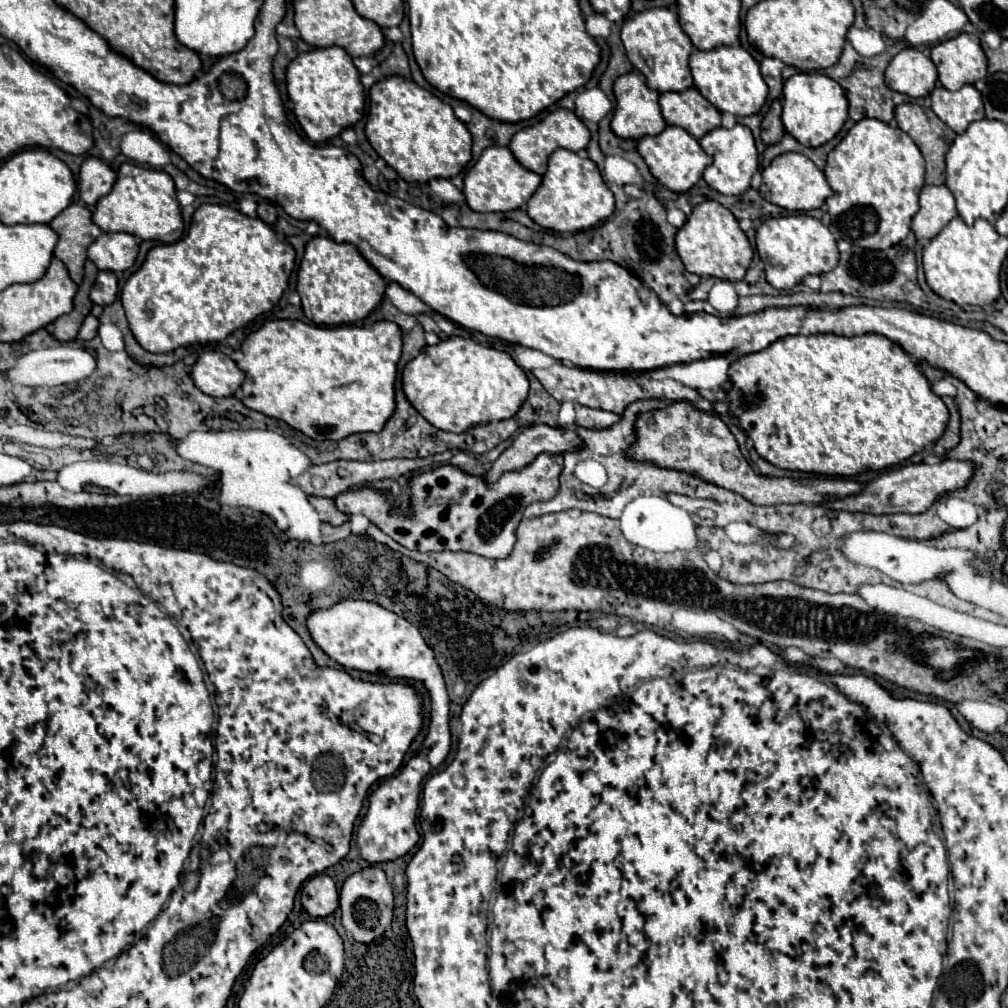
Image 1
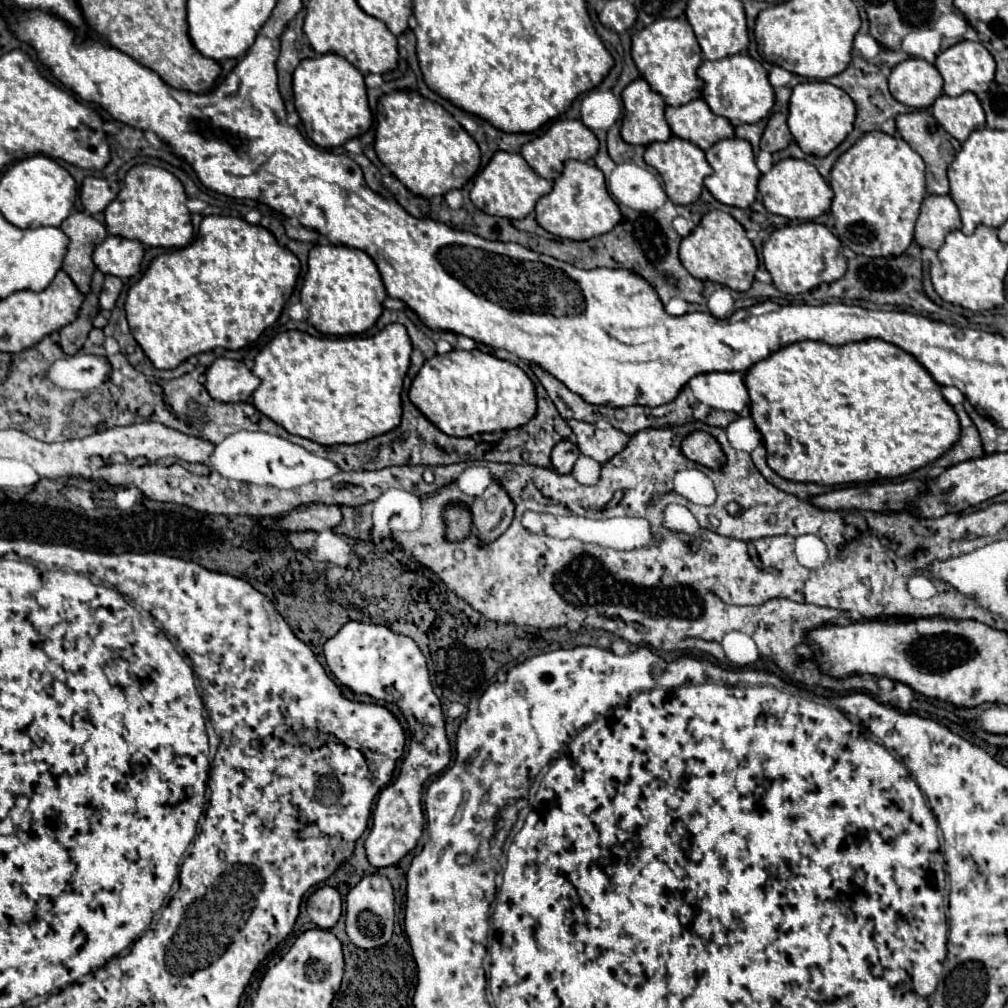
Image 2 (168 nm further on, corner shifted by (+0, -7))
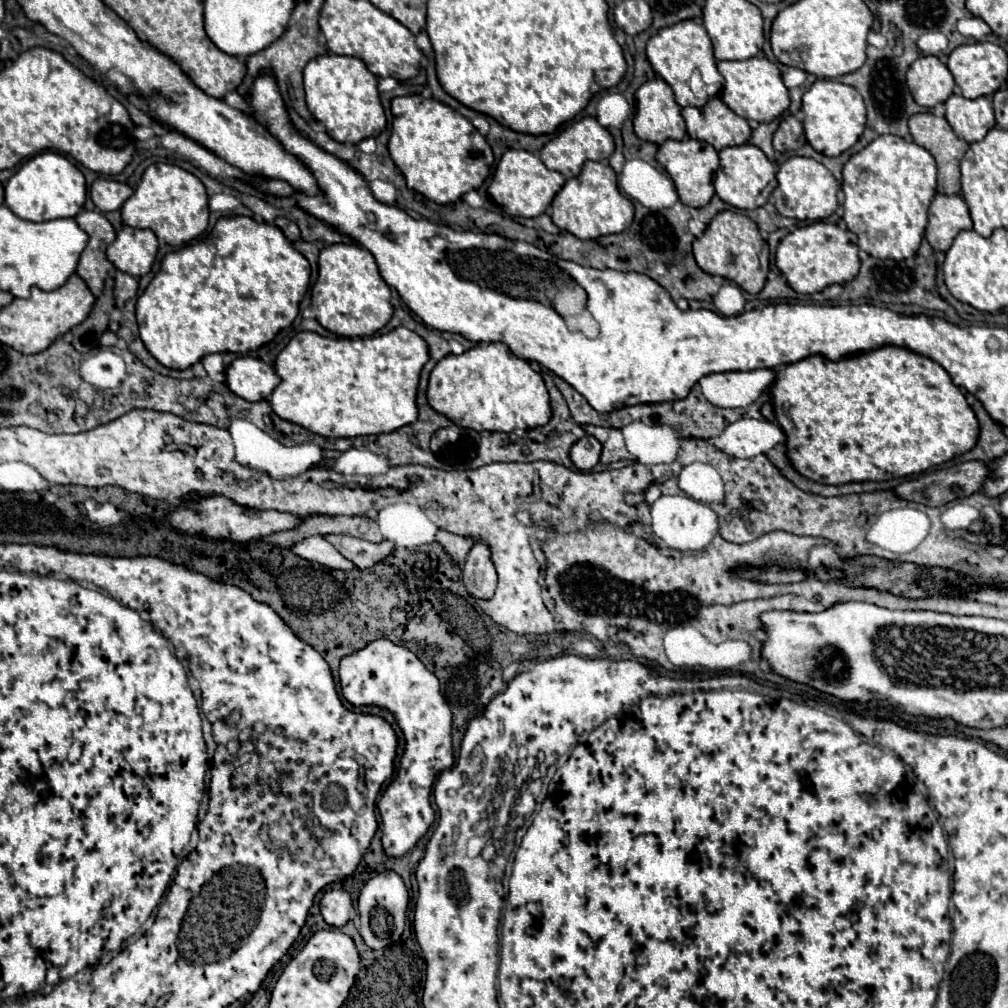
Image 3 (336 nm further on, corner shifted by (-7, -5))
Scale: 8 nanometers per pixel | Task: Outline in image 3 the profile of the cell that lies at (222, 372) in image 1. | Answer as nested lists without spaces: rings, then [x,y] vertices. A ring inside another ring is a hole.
[[[240,356],[226,370],[228,388],[244,400],[258,402],[266,400],[272,390],[278,386],[280,378],[274,374],[270,364],[264,364],[258,358]]]

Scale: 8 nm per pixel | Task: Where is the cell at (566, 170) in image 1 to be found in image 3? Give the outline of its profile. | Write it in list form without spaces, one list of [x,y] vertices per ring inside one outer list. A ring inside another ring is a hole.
[[[584,162],[582,172],[566,180],[562,190],[552,200],[552,222],[580,240],[596,240],[604,234],[622,232],[630,226],[632,218],[634,204],[618,192],[614,170],[602,162]]]

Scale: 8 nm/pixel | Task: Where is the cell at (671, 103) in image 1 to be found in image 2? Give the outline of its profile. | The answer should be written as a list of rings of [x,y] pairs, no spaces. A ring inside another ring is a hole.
[[[703,98],[677,108],[667,106],[665,118],[675,136],[693,142],[701,150],[707,150],[723,138],[735,136],[733,124],[727,118],[713,114]]]

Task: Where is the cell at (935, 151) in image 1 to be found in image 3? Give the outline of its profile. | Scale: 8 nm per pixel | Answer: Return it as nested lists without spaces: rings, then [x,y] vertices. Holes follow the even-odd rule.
[[[932,112],[914,114],[908,120],[914,142],[926,148],[938,164],[938,192],[960,194],[960,160],[968,150],[968,142],[960,140],[946,118],[938,118]]]

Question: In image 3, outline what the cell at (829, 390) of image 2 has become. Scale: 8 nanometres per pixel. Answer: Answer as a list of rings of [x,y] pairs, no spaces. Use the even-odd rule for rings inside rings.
[[[882,346],[882,348],[870,350],[870,352],[842,358],[838,362],[832,362],[820,354],[814,354],[814,356],[808,356],[804,360],[780,366],[780,368],[776,368],[774,382],[770,384],[770,396],[774,402],[774,416],[778,420],[778,426],[786,434],[786,456],[788,456],[790,464],[804,478],[810,478],[810,480],[820,482],[820,484],[836,484],[838,486],[838,484],[866,482],[866,480],[880,482],[880,480],[920,474],[932,466],[944,464],[944,462],[952,460],[954,456],[968,452],[968,448],[972,448],[972,444],[976,444],[976,436],[978,436],[978,420],[976,420],[972,408],[968,406],[962,390],[952,384],[948,372],[938,362],[934,362],[922,354],[916,354],[908,348],[900,348],[900,346]]]

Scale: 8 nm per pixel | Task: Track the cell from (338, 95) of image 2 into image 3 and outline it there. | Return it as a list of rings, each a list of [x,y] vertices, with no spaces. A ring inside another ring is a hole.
[[[324,54],[310,60],[304,68],[304,90],[308,110],[326,126],[332,140],[356,144],[364,138],[378,136],[386,128],[384,108],[378,98],[378,78],[360,58]]]

